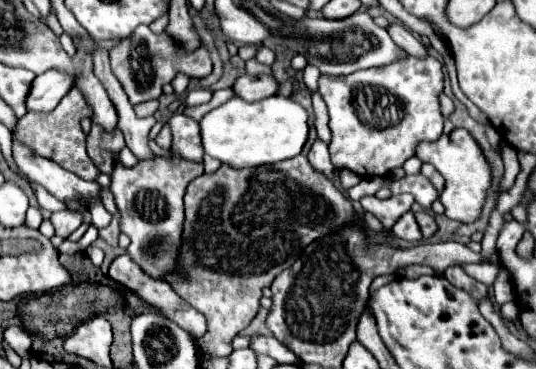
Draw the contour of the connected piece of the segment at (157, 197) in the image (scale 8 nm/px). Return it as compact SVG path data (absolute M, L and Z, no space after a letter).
M174 154L174 160L166 160L166 158L154 158L150 162L138 162L134 168L124 168L118 160L112 172L112 184L110 184L110 192L116 200L116 206L120 210L120 230L124 234L128 234L130 238L130 246L128 246L128 254L130 258L140 264L140 268L156 278L162 278L162 272L168 272L174 264L174 258L178 256L178 248L180 248L180 234L182 234L182 224L184 224L184 192L186 186L198 178L200 174L204 174L204 164L196 164L196 162L188 162L182 160L178 154Z

